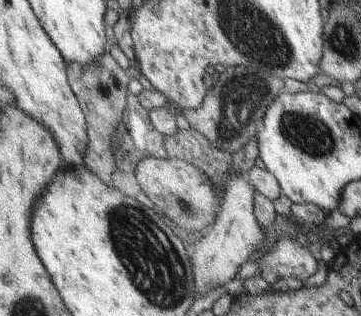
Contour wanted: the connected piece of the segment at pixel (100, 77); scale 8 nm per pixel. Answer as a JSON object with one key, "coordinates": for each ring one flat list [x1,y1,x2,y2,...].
{"coordinates":[[104,51,93,67,87,67,86,64,66,62,66,73,70,87,76,95,76,99,81,102,82,109,85,110,85,116,88,121,89,140,82,157,86,169,90,169,94,175,102,178,108,185,113,185,112,175,118,171,114,153,112,153,112,134,118,127,122,118,121,112,125,110,128,92,128,80,130,79,127,71,124,71,112,53]]}

